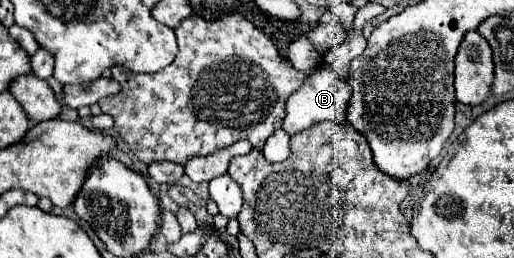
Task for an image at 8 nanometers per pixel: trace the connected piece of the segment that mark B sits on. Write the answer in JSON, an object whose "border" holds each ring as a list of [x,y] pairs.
{"border":[[[320,64],[318,70],[314,70],[306,80],[304,84],[292,92],[286,100],[286,116],[284,116],[284,124],[282,128],[288,132],[288,134],[296,134],[300,130],[306,130],[314,124],[320,124],[320,122],[346,122],[346,106],[348,106],[348,100],[352,96],[352,88],[346,80],[342,80],[340,76],[336,76],[328,66]]]}

